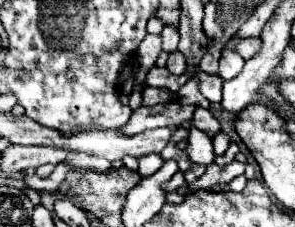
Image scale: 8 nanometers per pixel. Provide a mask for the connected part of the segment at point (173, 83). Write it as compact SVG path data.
M153 66L147 76L145 76L145 84L147 86L159 86L159 88L169 88L171 92L177 92L179 86L187 80L187 76L193 74L193 68L187 68L181 76L175 76L171 74L167 68L159 68L159 66Z

